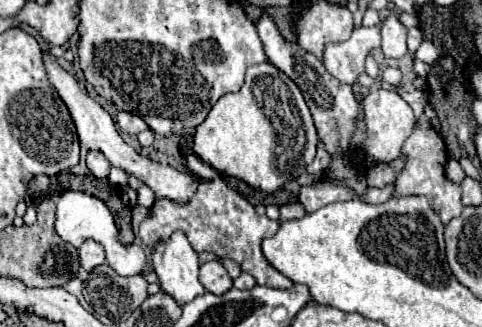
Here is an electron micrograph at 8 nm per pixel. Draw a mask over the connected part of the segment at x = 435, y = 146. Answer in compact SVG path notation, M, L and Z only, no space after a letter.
M418 121L414 125L412 135L406 139L402 147L402 157L406 159L404 169L398 173L394 179L394 195L396 197L406 197L406 195L422 195L428 197L432 209L436 209L440 221L448 225L450 219L460 217L462 213L462 187L458 183L452 183L446 177L446 163L448 163L448 151L444 145L442 135L430 125L430 121Z

